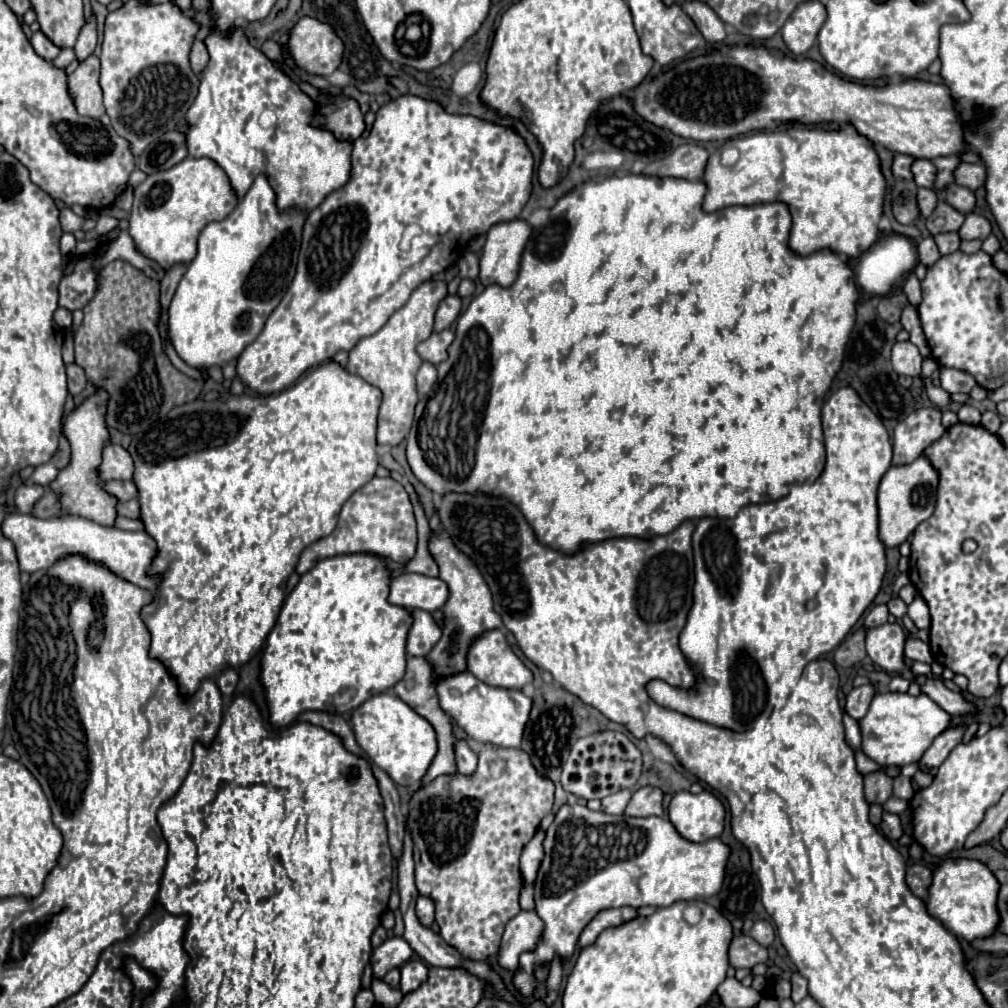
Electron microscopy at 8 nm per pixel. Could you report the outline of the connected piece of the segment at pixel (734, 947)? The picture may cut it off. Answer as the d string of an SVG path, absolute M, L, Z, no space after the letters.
M748 934L734 936L730 944L730 964L734 968L746 968L758 962L768 962L768 950Z

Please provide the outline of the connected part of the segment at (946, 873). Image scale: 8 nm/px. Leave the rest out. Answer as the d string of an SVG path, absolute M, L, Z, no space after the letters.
M954 858L944 860L938 870L934 870L934 880L928 888L926 908L930 916L938 918L952 934L972 942L974 938L984 938L996 932L998 926L998 910L996 910L996 896L998 896L998 880L988 870L986 864L968 858Z

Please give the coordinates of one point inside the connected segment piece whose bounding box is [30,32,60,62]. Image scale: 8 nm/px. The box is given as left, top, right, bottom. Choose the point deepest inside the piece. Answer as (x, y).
(42, 46)

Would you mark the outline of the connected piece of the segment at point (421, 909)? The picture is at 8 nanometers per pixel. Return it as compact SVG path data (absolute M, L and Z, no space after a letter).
M418 896L416 902L416 916L424 926L430 926L434 922L434 902L426 896Z

